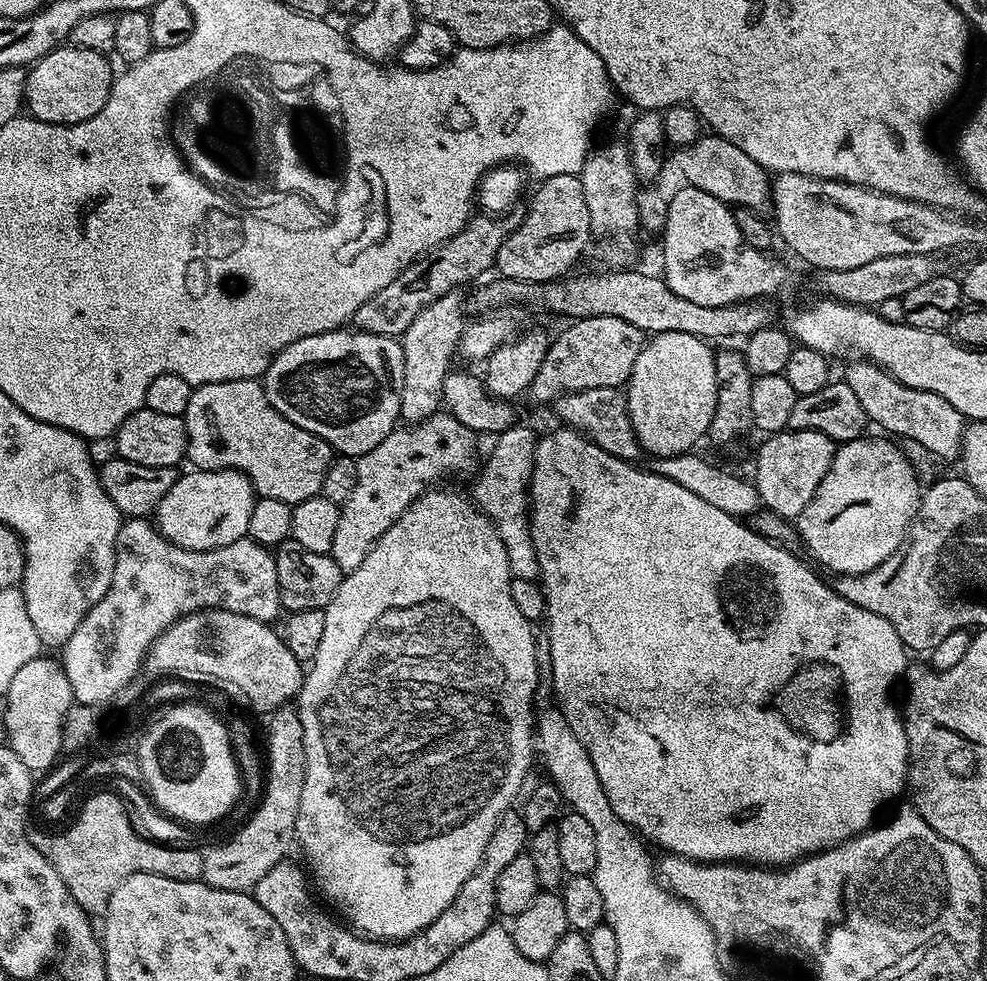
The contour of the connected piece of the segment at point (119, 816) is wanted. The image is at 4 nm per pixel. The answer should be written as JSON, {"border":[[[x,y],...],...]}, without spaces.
{"border":[[[111,790],[94,793],[81,806],[76,821],[65,832],[51,836],[50,833],[32,826],[28,829],[28,837],[32,845],[48,859],[50,866],[58,870],[58,878],[66,882],[66,890],[74,894],[74,902],[78,902],[78,906],[82,906],[82,910],[92,918],[103,917],[114,890],[118,890],[120,883],[134,874],[158,874],[162,878],[174,878],[178,882],[199,880],[204,874],[204,852],[201,849],[180,848],[184,846],[177,846],[172,842],[149,840],[130,822],[123,800]]]}

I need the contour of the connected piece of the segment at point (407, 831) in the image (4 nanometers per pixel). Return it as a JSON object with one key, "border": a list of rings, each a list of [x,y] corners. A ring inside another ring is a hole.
{"border":[[[433,486],[421,493],[402,516],[384,534],[377,538],[376,543],[369,548],[368,552],[362,558],[361,565],[353,572],[347,573],[341,579],[334,598],[328,604],[328,607],[324,609],[326,631],[322,634],[322,643],[318,646],[318,654],[314,654],[310,667],[307,669],[304,684],[300,687],[298,697],[298,711],[300,713],[300,721],[302,722],[304,753],[306,754],[306,774],[304,775],[304,785],[302,786],[302,802],[300,803],[298,818],[296,819],[295,839],[298,841],[298,848],[300,844],[305,858],[308,859],[309,865],[307,864],[307,867],[310,869],[310,876],[314,881],[315,887],[317,889],[320,887],[324,891],[325,898],[337,908],[335,911],[357,933],[374,940],[386,940],[389,942],[393,940],[407,940],[409,936],[418,934],[423,928],[430,926],[430,922],[434,922],[438,918],[438,914],[442,914],[442,910],[446,910],[446,906],[450,906],[450,902],[454,902],[454,898],[458,894],[458,890],[462,890],[466,878],[470,878],[478,870],[478,866],[486,854],[486,846],[490,842],[490,838],[494,834],[498,822],[504,816],[505,812],[509,811],[515,805],[512,803],[515,802],[516,795],[519,794],[520,787],[523,786],[524,779],[527,778],[528,771],[532,768],[532,760],[534,764],[534,705],[536,702],[535,688],[538,686],[534,624],[533,621],[524,617],[522,610],[518,610],[518,606],[514,603],[514,594],[512,593],[512,581],[514,577],[511,572],[511,564],[507,558],[506,546],[503,545],[502,538],[499,536],[499,530],[467,495],[464,497],[462,493],[451,492],[450,489],[444,487]]]}

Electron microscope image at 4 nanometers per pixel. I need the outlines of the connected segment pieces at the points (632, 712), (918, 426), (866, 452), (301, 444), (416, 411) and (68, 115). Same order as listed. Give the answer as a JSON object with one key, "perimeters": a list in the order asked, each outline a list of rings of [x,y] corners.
{"perimeters":[[[[556,426],[556,427],[560,427],[560,428],[556,428],[556,429],[554,429],[554,430],[553,430],[553,432],[552,432],[552,433],[550,433],[550,434],[549,434],[549,436],[544,436],[544,435],[541,435],[541,436],[540,436],[540,437],[539,437],[539,439],[537,439],[537,441],[536,441],[536,453],[535,453],[535,454],[534,454],[534,455],[533,455],[533,468],[532,468],[532,478],[531,478],[531,489],[530,489],[530,519],[531,519],[531,528],[532,528],[532,540],[533,540],[533,546],[534,546],[534,552],[535,552],[535,554],[536,554],[536,555],[537,555],[537,558],[538,558],[538,566],[539,566],[539,567],[540,567],[540,574],[539,574],[539,579],[538,579],[538,580],[539,580],[539,583],[540,583],[540,584],[541,584],[541,585],[542,585],[542,591],[543,591],[543,593],[544,593],[544,603],[545,603],[545,605],[546,605],[546,629],[547,629],[547,632],[548,632],[548,634],[549,634],[549,638],[550,638],[550,657],[551,657],[551,661],[552,661],[552,662],[553,662],[553,686],[554,686],[554,688],[555,688],[555,695],[556,695],[556,696],[557,696],[557,697],[558,697],[558,703],[559,703],[559,705],[560,705],[560,708],[561,708],[561,710],[562,710],[562,711],[563,711],[563,712],[564,712],[564,714],[565,714],[565,718],[566,718],[566,722],[568,722],[568,723],[569,723],[569,726],[570,726],[570,728],[571,728],[571,730],[573,730],[573,732],[574,732],[574,734],[575,734],[575,735],[576,735],[576,736],[577,736],[577,738],[578,738],[578,742],[582,742],[582,746],[586,746],[586,754],[590,754],[590,762],[594,762],[594,770],[595,770],[595,772],[596,772],[596,773],[598,773],[598,778],[599,778],[599,779],[600,779],[600,781],[602,781],[602,790],[606,790],[606,798],[610,798],[610,806],[614,806],[614,814],[618,814],[618,818],[622,818],[622,822],[623,822],[623,823],[624,823],[624,824],[627,824],[627,825],[629,825],[629,826],[631,826],[631,827],[632,827],[632,828],[633,828],[633,829],[635,829],[635,831],[636,831],[636,832],[637,832],[637,833],[639,833],[639,835],[640,835],[640,836],[641,836],[641,837],[643,837],[643,839],[644,839],[644,840],[645,840],[645,841],[647,841],[647,843],[648,843],[648,844],[649,844],[649,845],[652,845],[652,844],[657,844],[657,846],[658,846],[658,847],[660,847],[660,848],[664,848],[664,849],[660,849],[660,850],[663,850],[663,851],[664,851],[664,852],[665,852],[665,853],[668,853],[668,854],[671,854],[671,855],[673,855],[673,856],[684,856],[684,857],[686,857],[686,859],[688,859],[688,860],[695,860],[695,861],[697,861],[697,862],[699,862],[699,863],[702,863],[702,864],[722,864],[722,863],[725,863],[725,862],[747,862],[747,863],[749,863],[749,864],[751,864],[751,865],[753,865],[753,866],[784,866],[784,865],[787,865],[787,864],[788,864],[788,863],[789,863],[789,862],[795,862],[795,861],[797,861],[797,860],[799,860],[799,859],[801,859],[801,858],[803,858],[803,857],[805,857],[805,856],[811,856],[811,855],[812,855],[812,853],[814,853],[814,852],[823,852],[823,851],[824,851],[824,849],[825,849],[825,848],[833,848],[833,846],[834,846],[834,845],[835,845],[835,844],[842,844],[842,843],[844,843],[844,841],[846,841],[846,840],[851,840],[851,839],[852,839],[852,837],[853,837],[853,836],[859,836],[859,835],[860,835],[860,833],[861,833],[861,832],[867,832],[867,831],[868,831],[868,829],[869,829],[869,828],[871,828],[871,827],[873,827],[873,824],[874,824],[874,821],[875,821],[875,820],[876,820],[876,819],[877,819],[877,817],[876,817],[876,818],[875,818],[875,816],[876,816],[876,815],[878,815],[878,814],[879,814],[879,812],[880,812],[880,807],[882,807],[882,806],[883,806],[883,804],[888,804],[888,803],[890,803],[890,802],[891,802],[891,800],[892,800],[892,799],[894,799],[894,798],[895,798],[895,796],[896,796],[896,795],[898,795],[898,794],[899,794],[899,792],[900,792],[900,791],[902,791],[902,790],[903,790],[903,791],[905,791],[905,788],[906,788],[906,777],[907,777],[907,775],[908,775],[908,743],[907,743],[907,742],[906,742],[906,730],[905,730],[905,729],[904,729],[904,722],[903,722],[903,719],[902,719],[902,712],[901,712],[901,709],[900,709],[900,708],[899,708],[899,707],[898,707],[898,704],[895,704],[895,702],[894,702],[894,701],[892,701],[892,691],[894,691],[894,690],[895,690],[895,688],[896,688],[896,683],[898,683],[898,682],[899,682],[899,680],[900,680],[900,683],[901,683],[901,680],[902,680],[902,677],[903,677],[903,676],[904,676],[904,675],[905,675],[905,672],[906,672],[906,669],[907,669],[907,668],[908,668],[908,667],[909,667],[909,664],[910,664],[910,661],[908,661],[908,659],[910,659],[910,653],[909,653],[909,651],[908,651],[908,649],[907,649],[907,648],[905,648],[905,647],[904,647],[904,643],[903,643],[903,642],[902,642],[902,638],[898,638],[898,630],[894,630],[894,626],[890,626],[890,622],[886,622],[886,618],[878,618],[878,614],[870,614],[870,610],[862,610],[862,606],[854,606],[854,602],[846,602],[846,598],[842,598],[842,597],[841,597],[841,596],[840,596],[840,595],[838,595],[838,593],[837,593],[837,592],[836,592],[836,590],[835,590],[835,587],[832,587],[832,586],[829,586],[829,585],[828,585],[828,588],[827,588],[827,586],[826,586],[826,585],[824,585],[824,584],[823,584],[823,582],[822,582],[822,581],[820,581],[820,580],[819,580],[819,578],[818,578],[818,577],[816,577],[816,576],[815,576],[815,574],[814,574],[814,573],[812,573],[812,572],[811,572],[811,570],[810,570],[810,569],[808,569],[808,568],[807,568],[807,566],[806,566],[806,565],[804,565],[804,564],[803,564],[803,562],[802,562],[802,561],[800,561],[800,560],[799,560],[799,558],[798,558],[798,557],[796,557],[796,556],[795,556],[795,555],[796,555],[796,554],[797,554],[797,553],[796,553],[796,552],[795,552],[795,551],[792,551],[792,550],[789,550],[789,549],[786,549],[786,548],[781,548],[781,547],[780,547],[780,545],[778,545],[778,544],[775,544],[775,543],[774,543],[774,542],[773,542],[773,541],[772,541],[772,540],[768,540],[768,539],[766,539],[766,537],[764,537],[764,536],[760,536],[760,535],[759,535],[759,534],[757,534],[757,533],[756,533],[756,532],[755,532],[755,530],[753,530],[753,529],[752,529],[752,528],[751,528],[751,526],[749,526],[749,525],[748,525],[748,524],[747,524],[747,523],[745,523],[745,521],[744,521],[744,520],[743,520],[743,519],[740,519],[740,518],[737,518],[737,517],[734,517],[734,516],[731,516],[731,515],[730,515],[730,514],[726,514],[726,510],[718,510],[718,506],[714,506],[714,505],[713,505],[713,504],[711,504],[711,503],[710,503],[710,502],[706,502],[706,498],[702,498],[702,497],[701,497],[701,496],[699,496],[699,495],[698,495],[698,494],[694,494],[694,493],[693,493],[693,492],[692,492],[692,491],[691,491],[691,490],[686,490],[686,489],[685,489],[685,488],[683,488],[683,487],[682,487],[682,486],[678,486],[678,482],[670,482],[670,478],[662,478],[662,477],[661,477],[661,476],[659,476],[659,475],[658,475],[658,474],[654,474],[654,473],[653,473],[653,472],[650,472],[650,471],[647,471],[647,470],[645,470],[645,469],[644,469],[644,468],[643,468],[643,467],[640,467],[640,466],[637,466],[637,465],[636,465],[636,464],[635,464],[635,463],[632,463],[632,462],[629,462],[629,461],[627,461],[627,460],[623,460],[623,459],[622,459],[622,458],[618,458],[618,457],[617,457],[617,456],[611,456],[611,455],[610,455],[610,453],[608,453],[608,452],[607,452],[607,451],[606,451],[606,450],[602,450],[602,449],[601,449],[601,448],[600,448],[600,447],[598,447],[598,445],[597,445],[597,444],[596,444],[596,443],[594,443],[594,441],[592,441],[592,440],[590,440],[590,439],[588,439],[588,437],[586,437],[586,436],[584,436],[584,435],[583,435],[583,434],[581,434],[581,432],[577,432],[577,431],[576,431],[576,429],[574,429],[574,428],[570,428],[570,427],[567,427],[567,426]]],[[[856,358],[853,361],[845,370],[842,380],[850,386],[850,390],[854,390],[858,402],[862,402],[862,410],[866,410],[873,425],[885,428],[880,430],[893,437],[905,436],[906,439],[921,444],[932,456],[941,456],[944,460],[952,461],[959,457],[966,417],[958,410],[954,410],[954,406],[950,406],[946,398],[938,398],[938,394],[914,390],[898,382],[890,373],[883,372],[867,358]]],[[[883,435],[870,436],[859,440],[845,440],[837,447],[830,462],[830,470],[826,470],[826,478],[822,478],[818,490],[814,490],[814,498],[806,502],[802,514],[794,520],[799,543],[805,544],[809,554],[822,567],[829,568],[832,574],[853,576],[874,570],[874,566],[886,562],[886,558],[894,554],[897,544],[904,539],[904,533],[912,525],[916,511],[920,509],[922,483],[916,477],[911,462],[904,457],[903,450],[896,445],[899,443]]],[[[259,379],[193,387],[183,418],[188,435],[186,460],[193,469],[213,472],[234,468],[252,483],[257,497],[278,498],[278,502],[293,506],[323,493],[333,448],[278,414]]],[[[459,291],[450,292],[430,302],[404,335],[399,337],[402,346],[402,390],[400,391],[400,420],[409,425],[420,425],[441,411],[444,383],[453,371],[452,359],[457,359],[460,336],[464,332],[466,317]]],[[[61,46],[46,53],[27,69],[24,82],[24,103],[36,119],[51,124],[77,124],[94,118],[106,106],[112,93],[114,71],[103,52]]]]}

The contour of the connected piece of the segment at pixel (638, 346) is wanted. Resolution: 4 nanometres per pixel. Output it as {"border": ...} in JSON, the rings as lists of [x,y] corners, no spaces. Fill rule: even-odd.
{"border":[[[581,316],[573,319],[569,324],[572,325],[562,329],[549,343],[546,358],[542,358],[542,367],[538,370],[538,374],[534,374],[534,382],[530,382],[526,396],[536,404],[551,405],[557,398],[565,396],[568,392],[599,388],[623,389],[634,370],[634,362],[638,362],[638,354],[642,354],[646,343],[646,334],[643,330],[638,326],[630,326],[630,322],[622,322],[622,318]]]}

